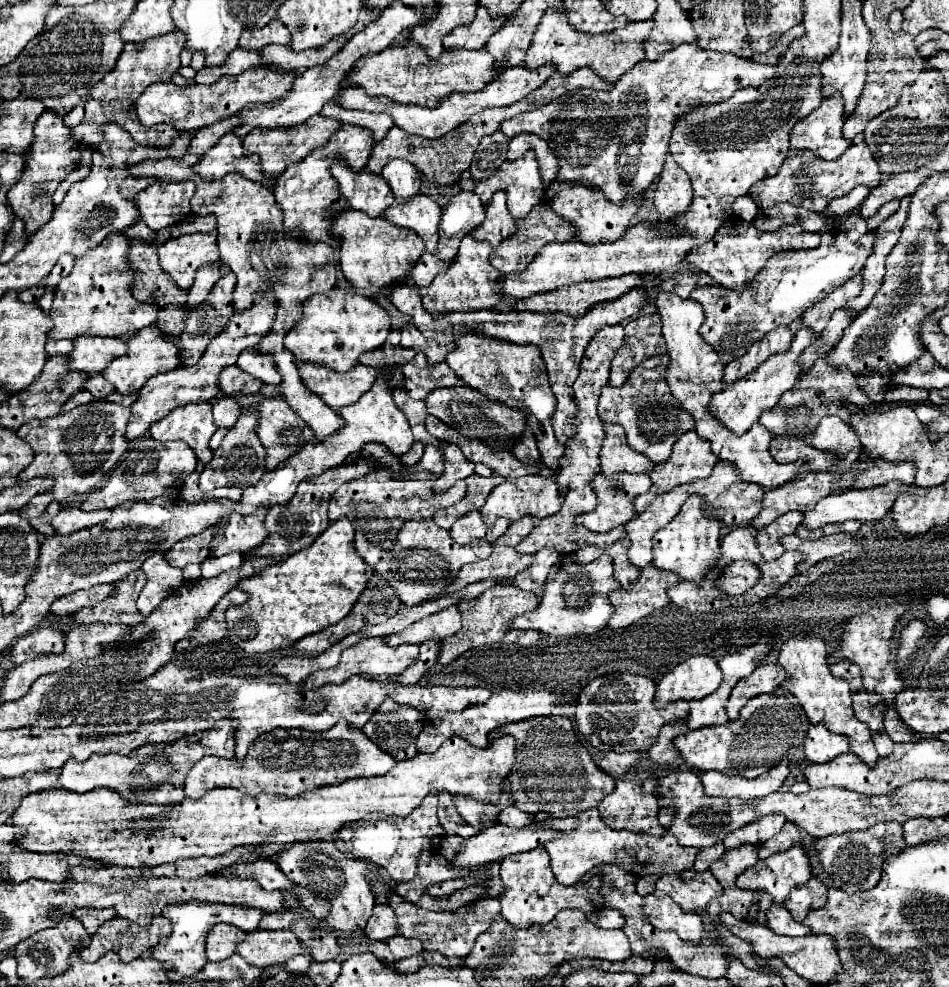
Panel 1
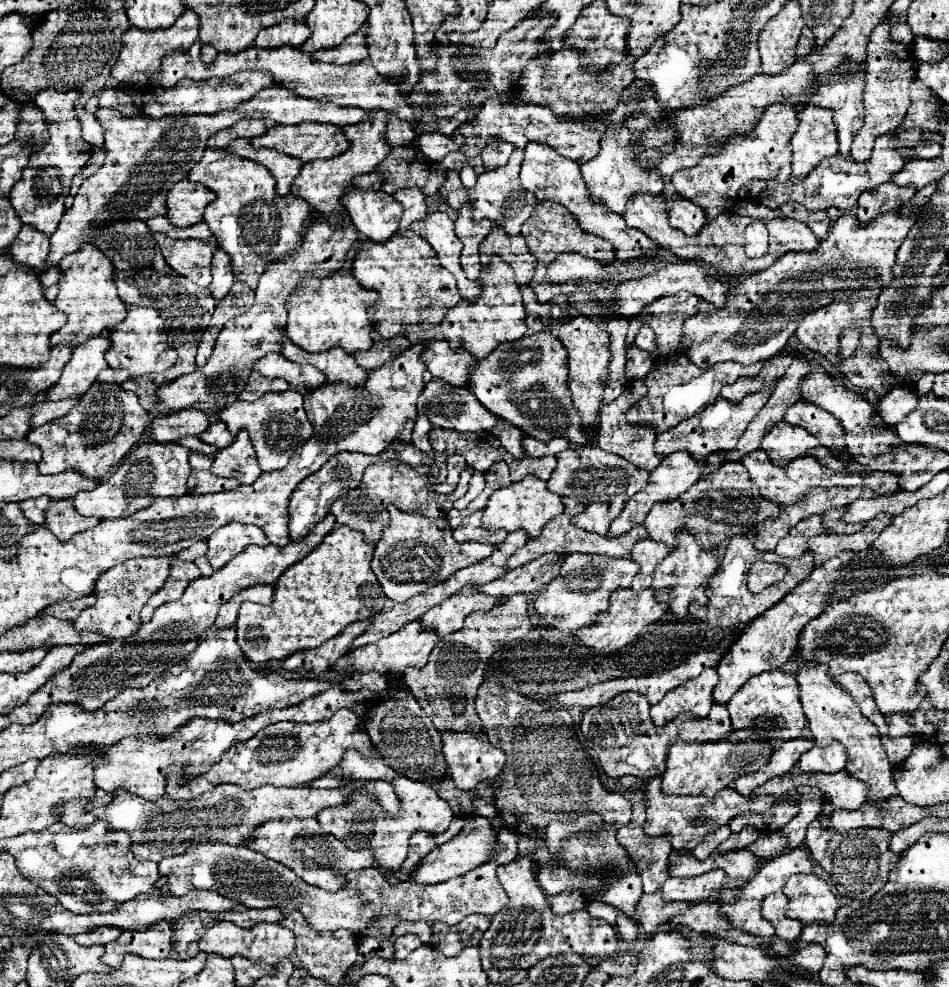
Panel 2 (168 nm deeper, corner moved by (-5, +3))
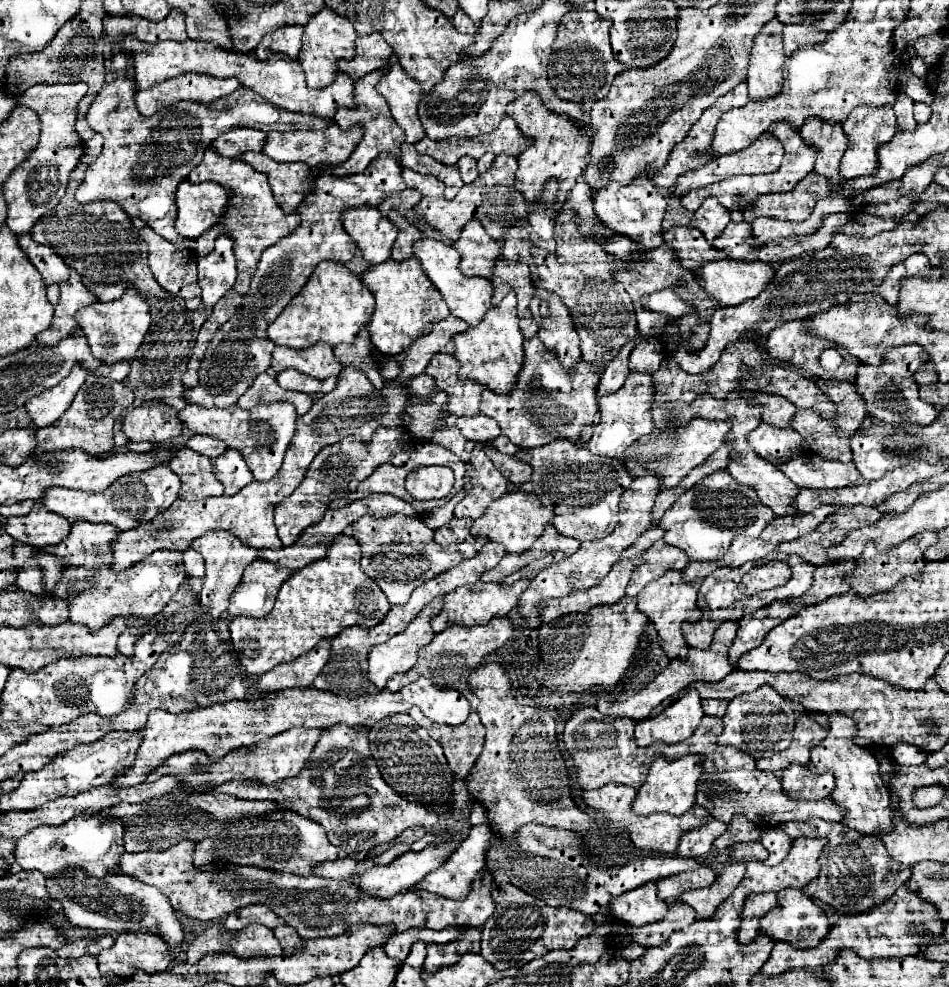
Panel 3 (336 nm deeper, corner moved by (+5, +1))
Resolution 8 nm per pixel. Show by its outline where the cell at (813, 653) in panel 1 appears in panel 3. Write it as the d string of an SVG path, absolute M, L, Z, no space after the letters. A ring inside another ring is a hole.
M817 713L825 725L829 725L829 739L821 741L821 745L811 749L811 765L817 773L831 771L835 775L835 791L831 793L833 803L837 803L843 809L843 819L847 827L859 831L861 835L875 835L881 837L885 833L893 831L891 821L891 797L889 789L885 789L881 775L879 775L879 763L877 759L863 747L857 747L853 743L855 725L851 717L845 717L843 713Z

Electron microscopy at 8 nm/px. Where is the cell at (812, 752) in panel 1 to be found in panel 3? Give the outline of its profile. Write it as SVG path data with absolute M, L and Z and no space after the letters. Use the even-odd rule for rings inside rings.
M789 765L789 769L783 771L781 785L785 795L807 801L819 801L831 795L831 791L835 789L833 775L815 775L811 767L813 765Z

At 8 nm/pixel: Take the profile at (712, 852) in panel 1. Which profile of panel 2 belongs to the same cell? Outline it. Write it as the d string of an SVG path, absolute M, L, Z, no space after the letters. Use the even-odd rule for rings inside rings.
M721 827L719 831L715 831L715 835L709 835L707 839L703 839L703 843L699 843L699 847L693 849L693 855L695 855L697 859L707 859L729 835L731 835L729 827Z

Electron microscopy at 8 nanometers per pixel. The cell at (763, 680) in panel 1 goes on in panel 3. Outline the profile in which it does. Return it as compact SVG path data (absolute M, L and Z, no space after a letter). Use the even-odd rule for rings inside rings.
M763 685L753 693L743 693L741 697L729 701L727 713L723 717L723 725L725 729L717 737L717 745L731 745L749 755L765 753L765 757L771 757L773 753L779 753L789 747L793 725L795 725L795 713L789 701L777 697L775 689Z

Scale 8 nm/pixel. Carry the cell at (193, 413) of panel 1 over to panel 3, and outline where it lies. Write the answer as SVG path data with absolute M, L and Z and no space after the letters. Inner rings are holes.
M161 401L127 409L121 423L129 441L149 443L167 443L167 439L177 439L183 429L181 421L177 421L177 409L163 405Z

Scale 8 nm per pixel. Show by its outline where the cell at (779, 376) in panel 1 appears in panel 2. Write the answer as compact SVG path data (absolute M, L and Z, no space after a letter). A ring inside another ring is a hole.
M765 385L761 391L745 395L739 403L731 403L731 401L719 397L713 405L707 405L703 411L695 413L689 419L683 419L679 425L663 431L663 435L657 435L657 441L655 441L657 453L669 455L673 451L687 449L687 451L691 451L691 455L703 459L719 449L733 449L737 445L737 441L741 439L741 435L745 433L745 427L753 421L753 417L759 413L759 409L767 403L771 391L773 389L769 385Z

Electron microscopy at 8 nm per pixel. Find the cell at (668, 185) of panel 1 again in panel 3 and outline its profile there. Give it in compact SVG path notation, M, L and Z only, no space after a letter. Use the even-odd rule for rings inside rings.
M687 225L671 227L669 231L663 233L663 241L673 249L675 259L681 263L681 267L689 271L697 271L707 261L729 259L723 251L709 247L707 239L699 229L693 229Z

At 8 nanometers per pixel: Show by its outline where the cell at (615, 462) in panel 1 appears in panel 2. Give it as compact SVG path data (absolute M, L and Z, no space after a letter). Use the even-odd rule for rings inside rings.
M635 379L635 381L631 381L627 385L627 389L615 401L601 405L601 409L599 409L599 435L597 435L597 445L603 451L611 451L615 455L621 455L627 461L631 461L635 467L651 473L661 463L661 457L657 457L657 453L653 449L655 431L651 431L651 427L635 427L635 425L627 423L627 419L623 419L623 411L627 411L627 407L631 407L631 403L635 403L635 399L641 399L643 393L645 393L643 379Z

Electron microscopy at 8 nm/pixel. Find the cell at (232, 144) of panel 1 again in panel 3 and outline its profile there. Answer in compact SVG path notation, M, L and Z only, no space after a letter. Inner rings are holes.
M245 153L241 159L269 177L275 201L285 213L299 213L299 207L315 189L313 171L305 163L277 163L263 153Z

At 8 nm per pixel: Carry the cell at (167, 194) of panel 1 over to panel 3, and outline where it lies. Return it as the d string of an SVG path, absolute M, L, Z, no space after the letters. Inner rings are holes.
M183 181L177 189L177 231L187 239L197 239L221 221L229 207L231 191L217 183Z

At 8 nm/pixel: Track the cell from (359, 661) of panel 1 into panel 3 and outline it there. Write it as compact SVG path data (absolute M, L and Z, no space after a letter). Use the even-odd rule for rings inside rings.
M441 599L433 601L427 609L419 613L419 617L409 623L409 629L405 633L399 633L397 637L391 637L387 643L377 645L377 649L371 649L369 653L369 681L377 685L377 689L385 689L387 679L397 673L407 673L415 661L417 651L431 643L435 633L431 629L431 619L439 613Z

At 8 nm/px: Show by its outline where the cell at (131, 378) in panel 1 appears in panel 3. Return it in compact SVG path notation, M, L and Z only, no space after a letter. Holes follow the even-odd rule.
M129 287L121 299L117 301L109 301L109 303L93 303L85 309L79 309L75 313L75 321L79 325L79 329L83 331L83 335L89 339L89 347L91 353L95 357L105 357L105 365L113 365L121 359L133 359L137 349L143 343L145 333L151 327L151 313L149 313L149 305L145 303L145 299L137 293L135 287Z

